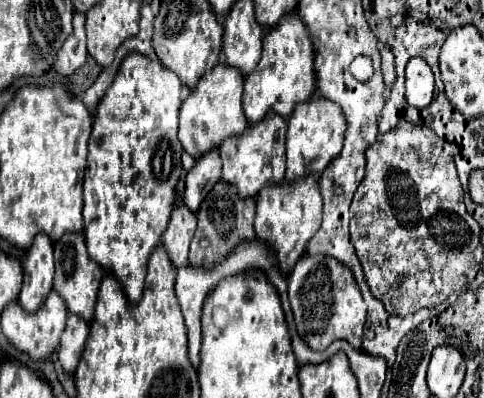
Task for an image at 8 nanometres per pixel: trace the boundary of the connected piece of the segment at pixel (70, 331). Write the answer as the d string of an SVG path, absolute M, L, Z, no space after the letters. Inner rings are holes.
M74 314L68 316L66 328L64 328L64 334L60 340L60 348L58 348L58 360L66 372L76 370L78 358L84 350L86 338L88 338L88 332L90 332L90 326L80 316L74 316Z

